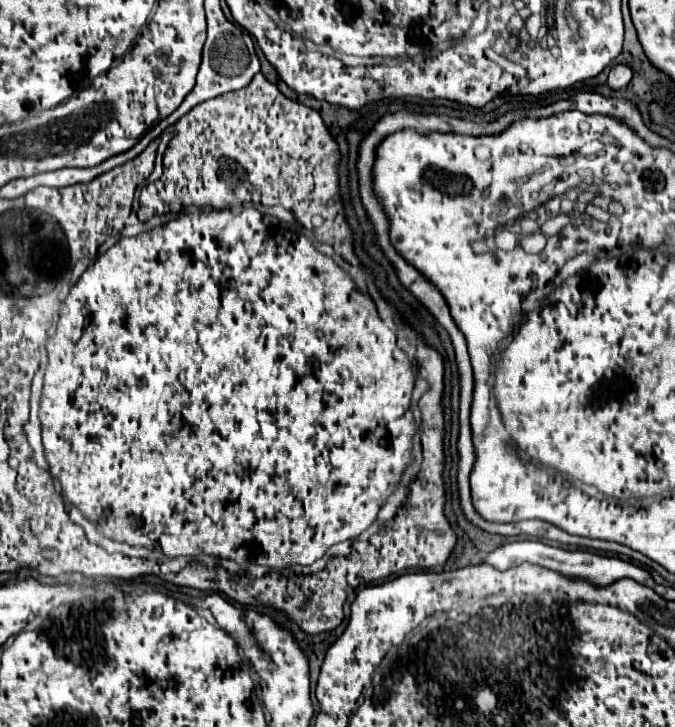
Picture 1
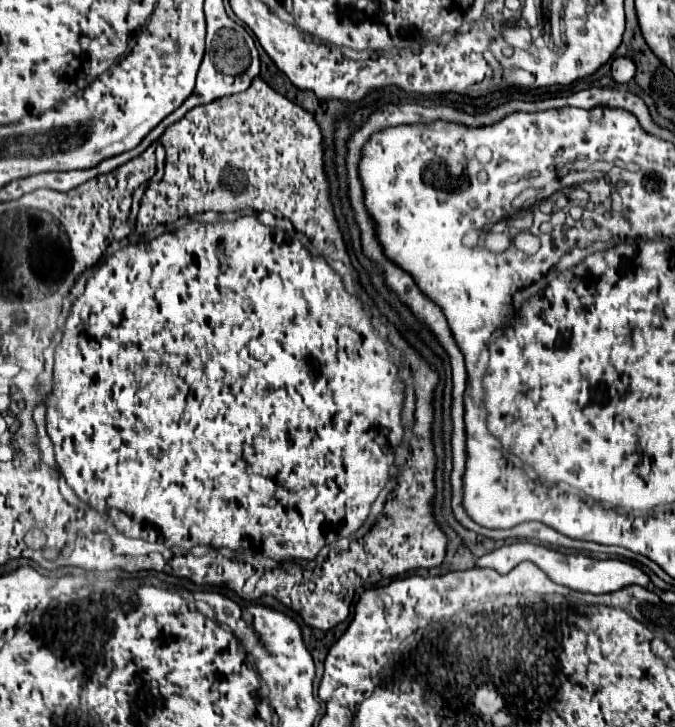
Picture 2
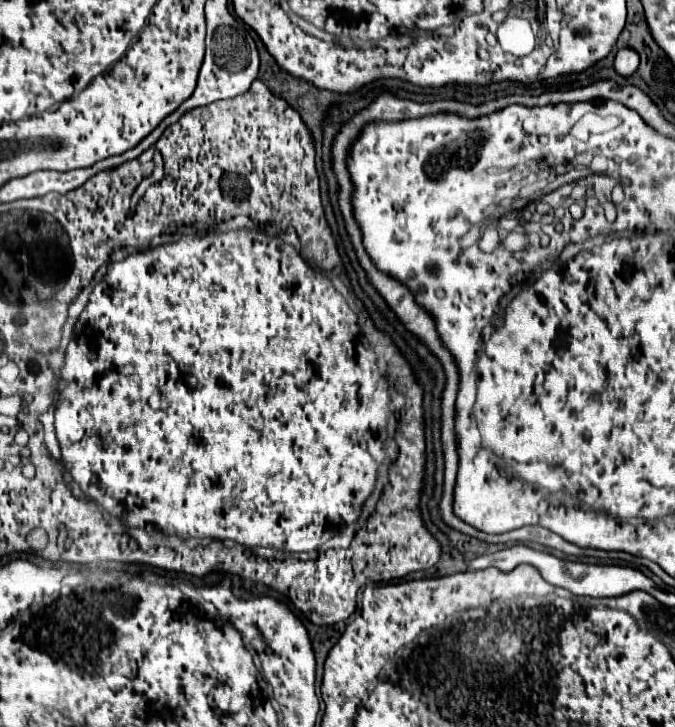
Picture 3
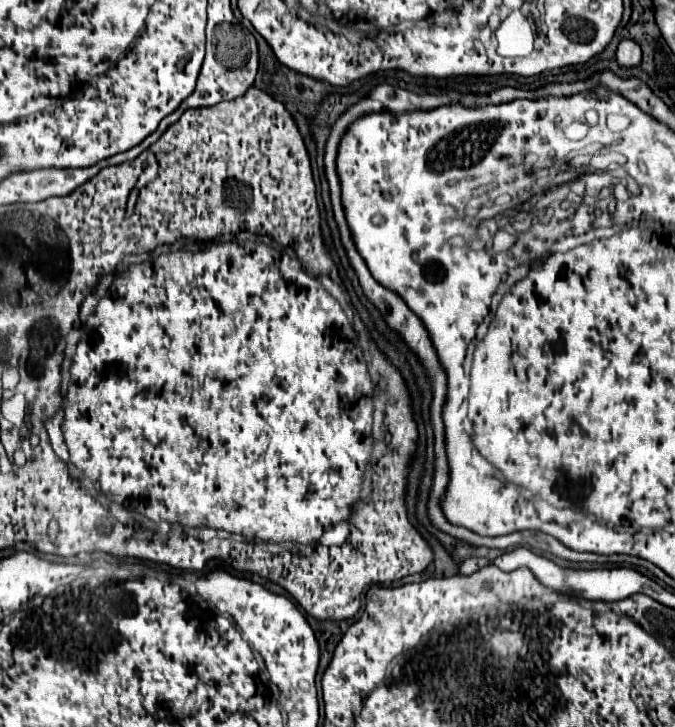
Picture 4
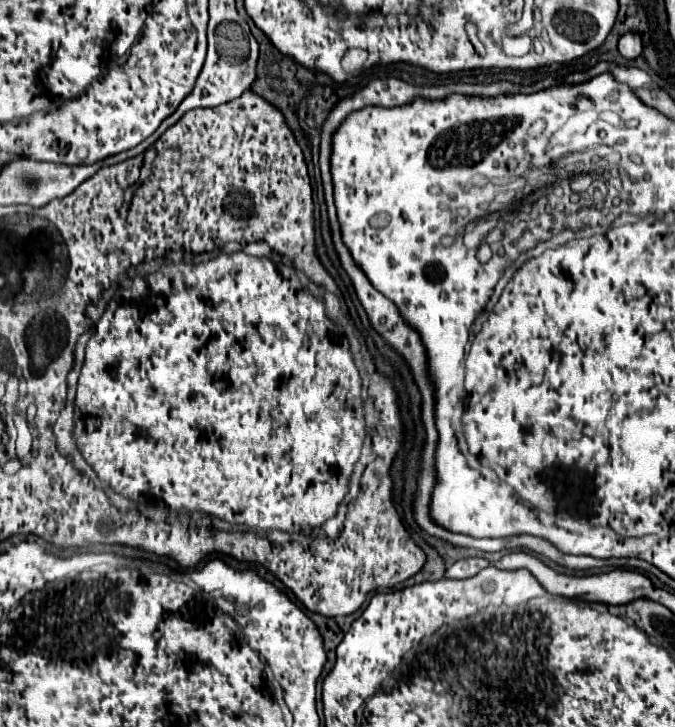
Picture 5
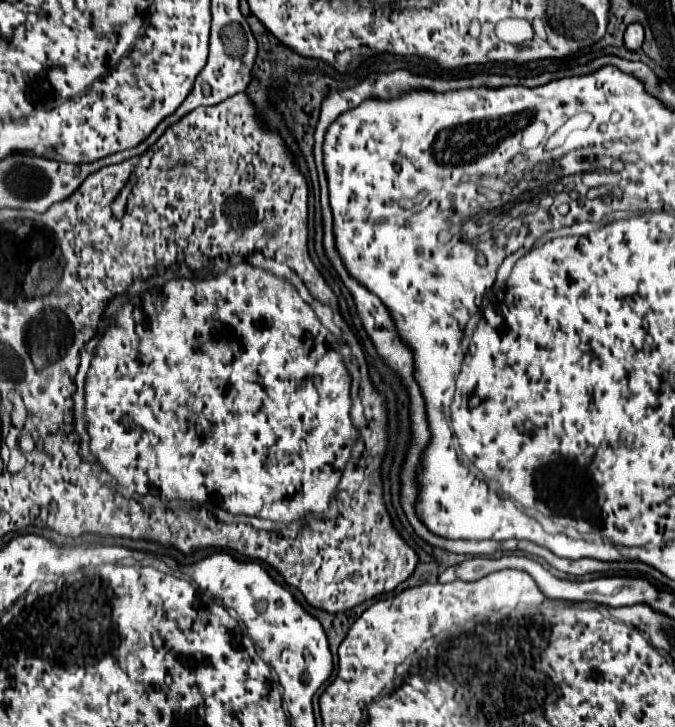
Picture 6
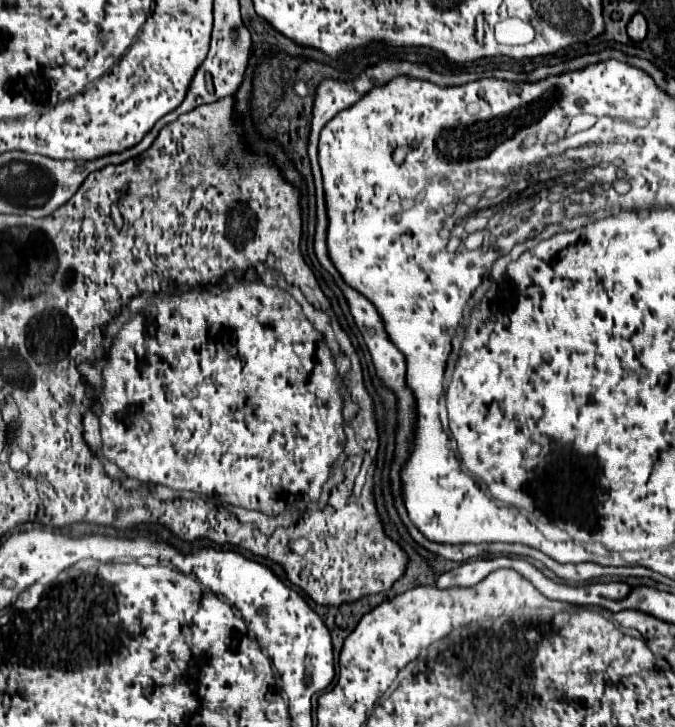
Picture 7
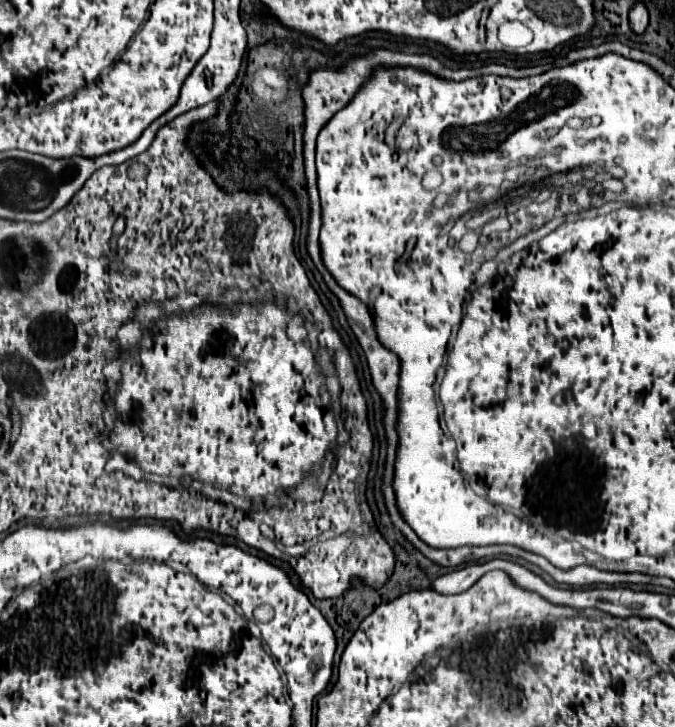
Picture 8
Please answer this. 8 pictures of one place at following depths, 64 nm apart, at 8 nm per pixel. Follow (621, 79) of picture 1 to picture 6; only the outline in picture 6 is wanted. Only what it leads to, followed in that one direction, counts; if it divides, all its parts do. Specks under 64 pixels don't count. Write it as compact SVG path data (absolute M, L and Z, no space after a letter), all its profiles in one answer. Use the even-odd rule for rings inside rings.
M636 22L636 24L630 24L624 32L624 46L630 50L630 52L636 52L640 50L642 46L642 40L644 40L644 30L642 26Z

